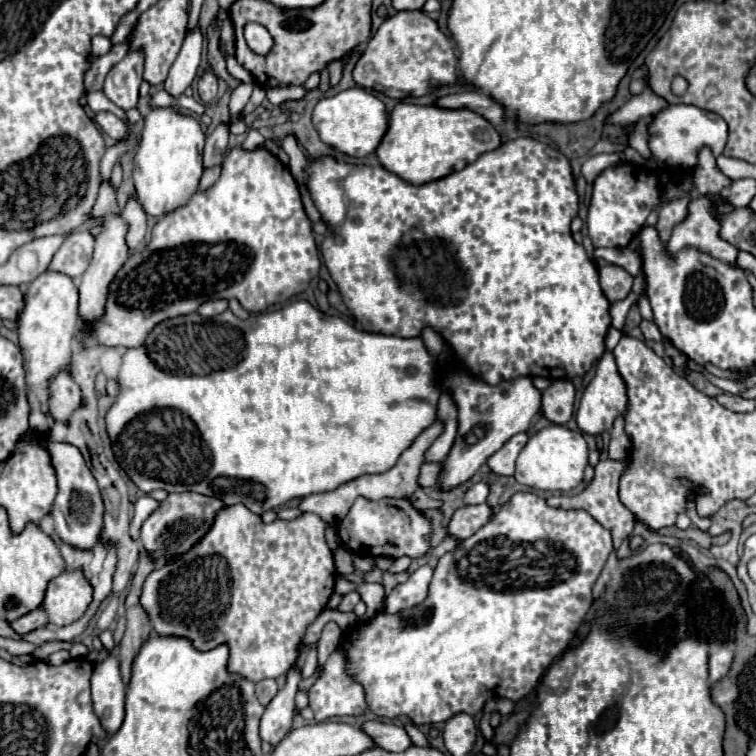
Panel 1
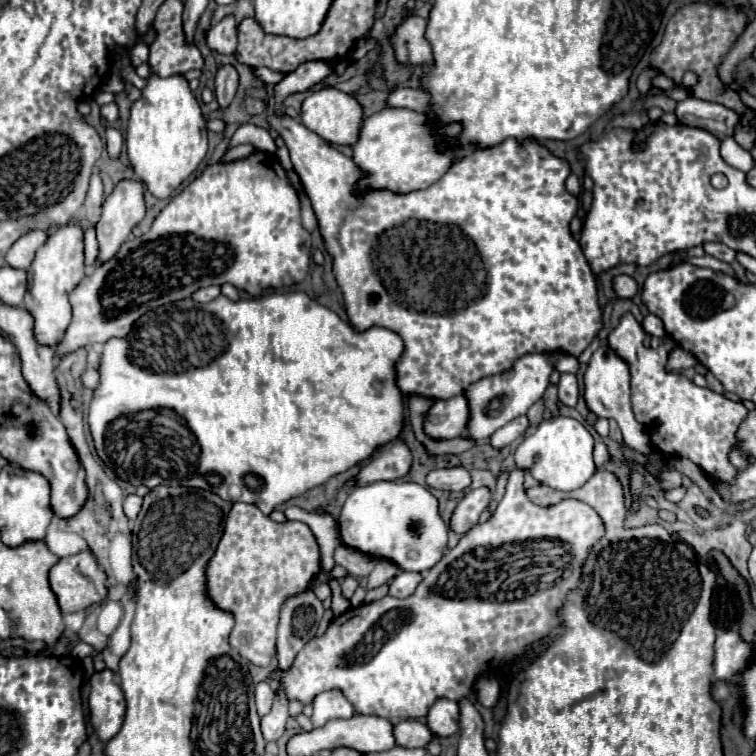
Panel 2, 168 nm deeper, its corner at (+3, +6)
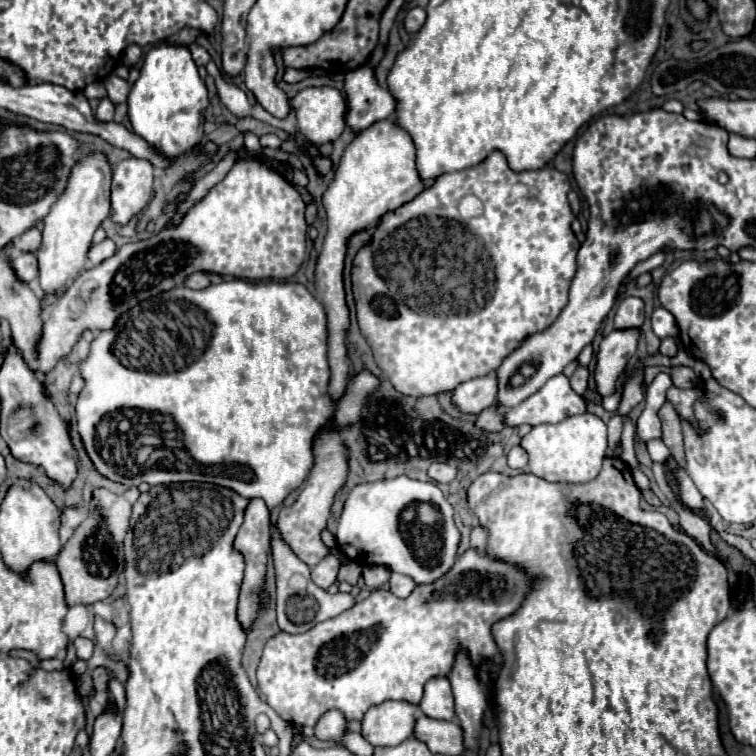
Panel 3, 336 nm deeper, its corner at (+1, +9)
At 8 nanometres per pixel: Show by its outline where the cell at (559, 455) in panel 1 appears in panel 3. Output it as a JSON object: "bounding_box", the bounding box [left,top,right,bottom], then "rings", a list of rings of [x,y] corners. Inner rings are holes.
{"bounding_box":[522,412,606,484],"rings":[[[590,412],[570,416],[558,424],[538,424],[522,438],[522,448],[526,448],[530,456],[530,472],[544,480],[570,484],[590,482],[598,476],[602,460],[606,458],[606,424]]]}

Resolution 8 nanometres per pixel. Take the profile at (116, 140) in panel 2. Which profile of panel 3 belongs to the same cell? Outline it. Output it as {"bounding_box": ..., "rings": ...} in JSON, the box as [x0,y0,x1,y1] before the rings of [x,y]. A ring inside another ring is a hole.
{"bounding_box":[96,96,114,122],"rings":[[[106,96],[106,98],[102,98],[102,100],[100,100],[100,104],[98,104],[96,118],[98,118],[98,120],[102,120],[102,122],[110,122],[110,120],[112,120],[112,116],[114,116],[114,104],[112,104],[112,100]]]}

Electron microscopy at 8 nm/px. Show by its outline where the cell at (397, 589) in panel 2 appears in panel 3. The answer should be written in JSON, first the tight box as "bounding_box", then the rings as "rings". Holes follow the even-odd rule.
{"bounding_box":[390,574,414,598],"rings":[[[392,574],[390,578],[390,592],[396,594],[398,598],[406,598],[410,596],[410,592],[414,590],[414,580],[408,578],[408,576],[402,576],[402,574]]]}

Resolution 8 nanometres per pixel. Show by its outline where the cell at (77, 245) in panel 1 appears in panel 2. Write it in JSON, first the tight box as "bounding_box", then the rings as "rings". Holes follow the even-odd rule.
{"bounding_box":[84,227,96,267],"rings":[[[94,227],[84,229],[84,265],[92,267],[92,259],[96,259],[96,235]]]}

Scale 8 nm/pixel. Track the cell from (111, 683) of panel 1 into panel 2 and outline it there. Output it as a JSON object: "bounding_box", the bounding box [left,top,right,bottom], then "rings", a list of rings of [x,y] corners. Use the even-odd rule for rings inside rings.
{"bounding_box":[90,669,126,741],"rings":[[[102,669],[90,677],[90,723],[102,741],[112,739],[126,715],[126,699],[116,683],[116,673]]]}

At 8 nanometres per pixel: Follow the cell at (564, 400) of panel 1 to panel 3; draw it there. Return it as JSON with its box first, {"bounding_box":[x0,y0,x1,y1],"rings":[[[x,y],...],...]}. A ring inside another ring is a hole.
{"bounding_box":[570,366,590,394],"rings":[[[578,366],[576,372],[572,374],[570,384],[572,384],[572,388],[574,388],[578,394],[584,394],[584,390],[586,390],[586,386],[588,386],[588,376],[590,376],[590,372],[588,372],[586,366]]]}

